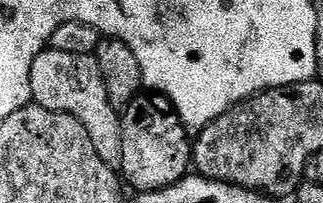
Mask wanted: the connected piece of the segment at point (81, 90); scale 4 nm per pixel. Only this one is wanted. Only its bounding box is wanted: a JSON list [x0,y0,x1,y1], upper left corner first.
[30,47,122,169]

